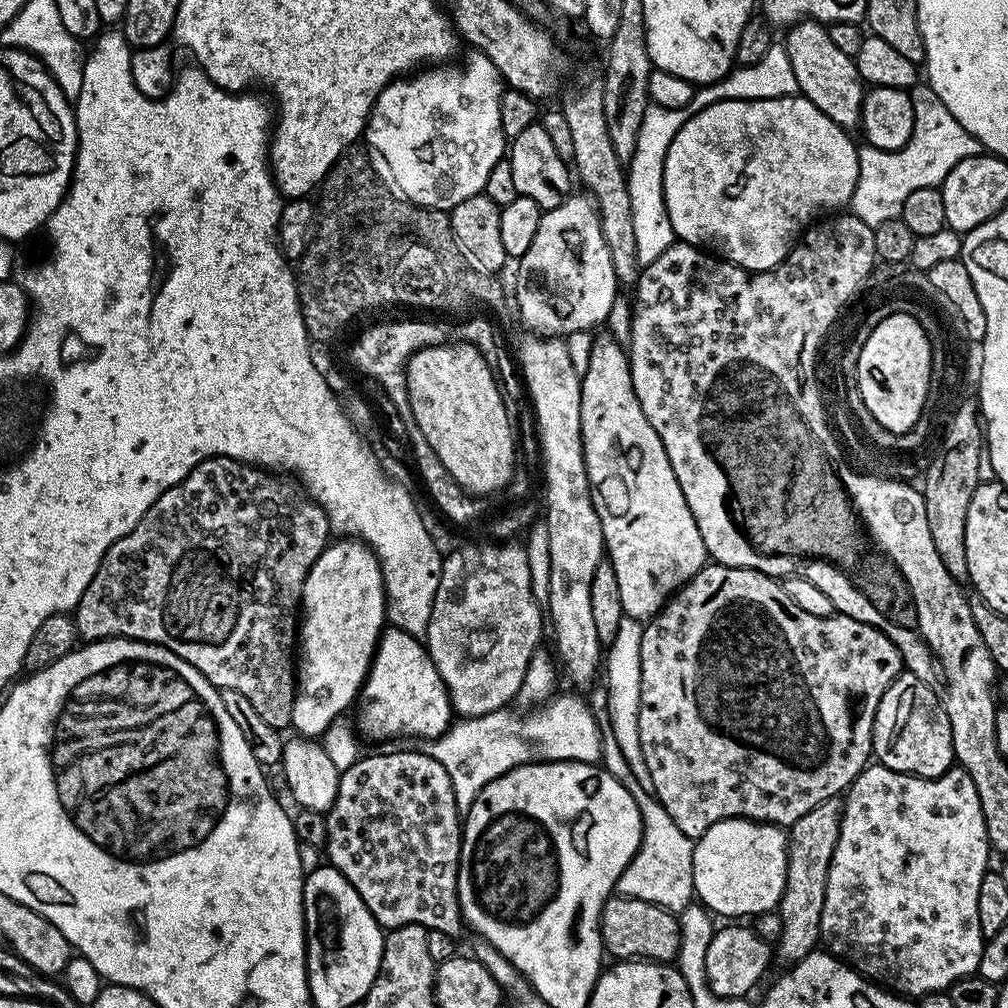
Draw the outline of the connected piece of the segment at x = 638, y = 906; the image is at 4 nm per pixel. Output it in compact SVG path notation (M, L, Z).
M619 894L609 896L600 915L600 937L605 953L617 961L655 960L672 962L679 954L680 922L667 908L650 901L631 900Z

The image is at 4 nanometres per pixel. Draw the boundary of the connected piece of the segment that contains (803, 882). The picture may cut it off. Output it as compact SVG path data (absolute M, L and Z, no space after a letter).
M831 796L826 802L818 802L814 810L802 814L798 822L787 829L788 865L786 886L778 905L781 918L781 936L774 944L777 957L791 966L817 951L822 922L822 906L826 902L826 878L830 862L834 858L834 846L838 846L840 819L844 813L844 801L840 796Z

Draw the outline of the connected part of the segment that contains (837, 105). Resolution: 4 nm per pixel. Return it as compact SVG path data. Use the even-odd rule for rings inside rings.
M806 19L787 29L788 37L782 40L786 54L790 54L790 67L798 78L799 95L805 96L826 118L845 130L855 129L860 123L860 104L864 100L866 85L860 78L853 57L842 54L830 39L827 27L819 20Z

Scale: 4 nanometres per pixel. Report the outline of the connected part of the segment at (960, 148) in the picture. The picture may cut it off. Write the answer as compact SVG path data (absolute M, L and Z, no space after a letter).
M917 83L910 95L914 106L914 130L906 146L893 152L867 146L859 149L858 182L854 186L850 212L873 229L882 222L899 218L902 202L906 202L906 197L912 191L939 188L946 174L950 174L958 162L967 156L979 156L982 152L978 138L971 136L962 122L958 122L958 118L946 110L946 102L942 102L942 98L938 98L927 83Z

